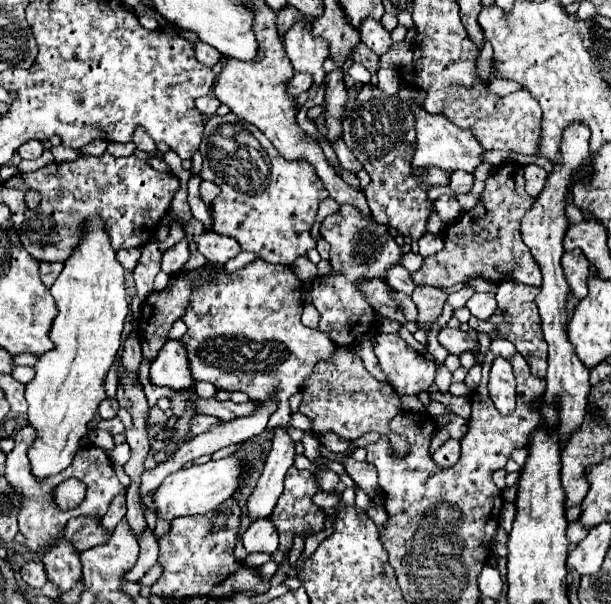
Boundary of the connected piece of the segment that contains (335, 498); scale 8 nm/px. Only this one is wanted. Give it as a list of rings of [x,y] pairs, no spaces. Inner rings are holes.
[[[322,491],[312,497],[312,501],[322,509],[335,509],[341,501],[341,494],[331,491]]]

